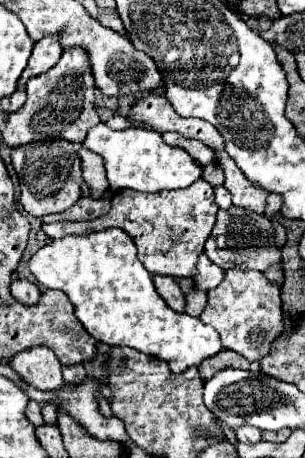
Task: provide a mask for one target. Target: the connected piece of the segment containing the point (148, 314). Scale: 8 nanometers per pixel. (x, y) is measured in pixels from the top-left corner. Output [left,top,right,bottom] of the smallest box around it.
[29,228,223,374]

